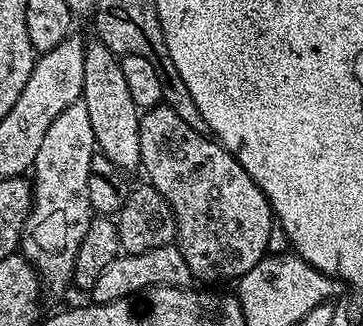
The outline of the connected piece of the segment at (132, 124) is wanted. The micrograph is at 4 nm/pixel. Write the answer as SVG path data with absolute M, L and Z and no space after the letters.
M91 39L85 45L85 83L81 104L89 111L89 124L93 126L93 135L98 152L109 163L122 171L140 168L141 135L139 119L141 111L125 84L125 75L121 72L121 60L105 43Z

